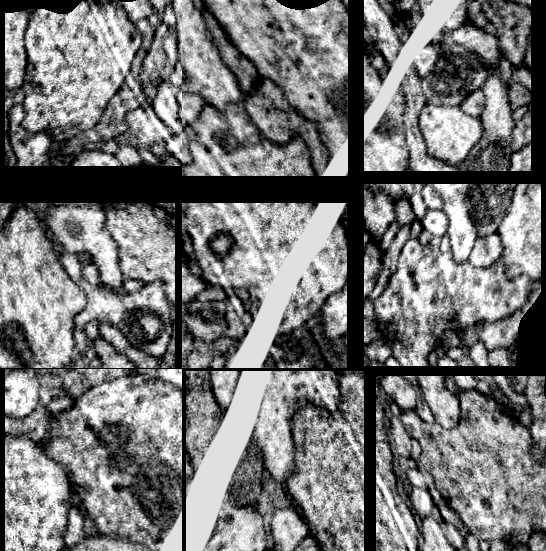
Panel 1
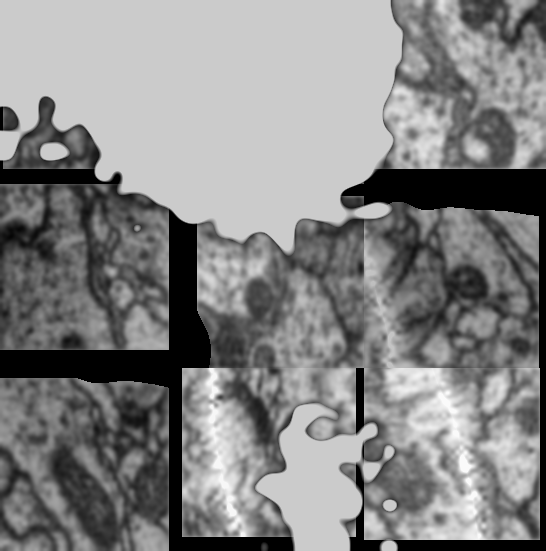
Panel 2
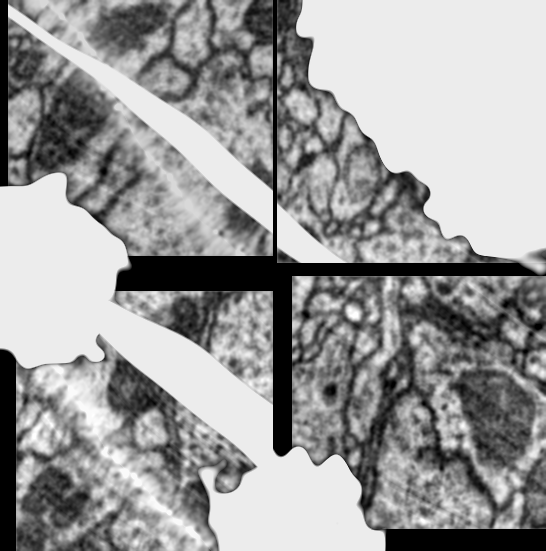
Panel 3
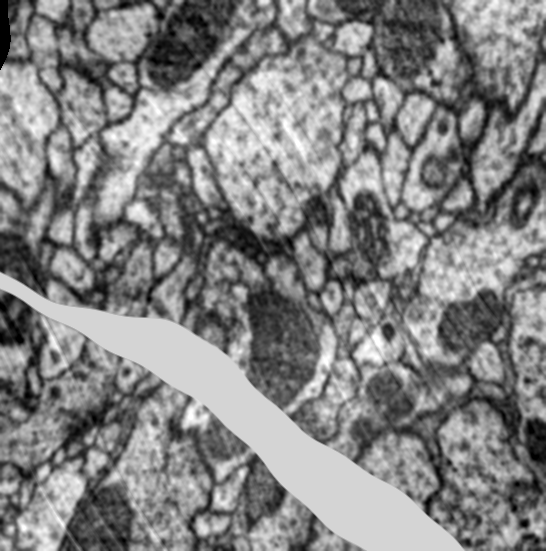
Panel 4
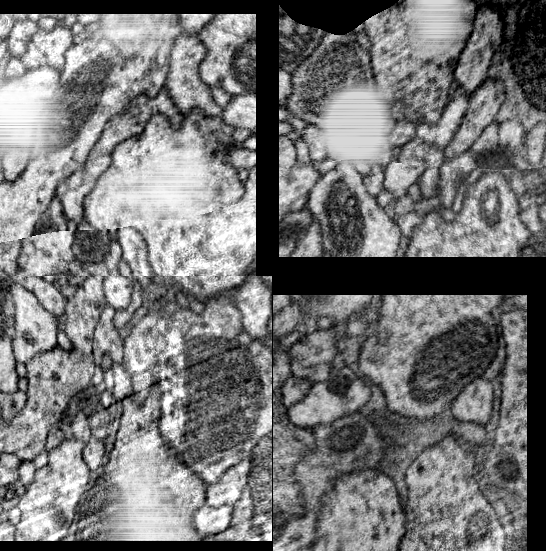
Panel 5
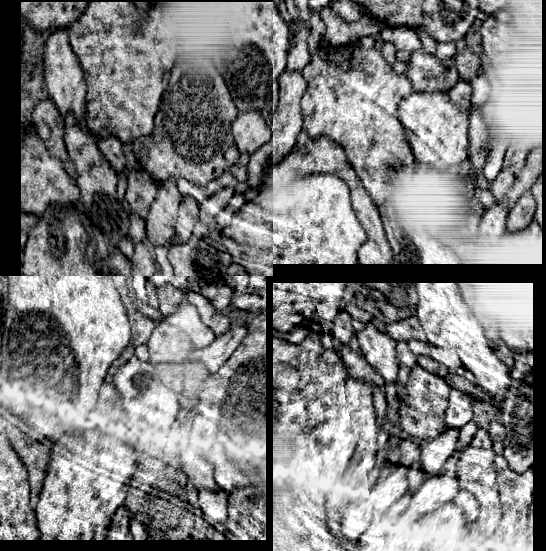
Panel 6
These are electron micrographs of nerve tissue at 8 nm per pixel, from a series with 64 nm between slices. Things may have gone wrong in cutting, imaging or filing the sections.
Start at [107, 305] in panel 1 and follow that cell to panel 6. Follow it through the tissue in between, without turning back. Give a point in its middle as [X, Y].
[197, 267]

